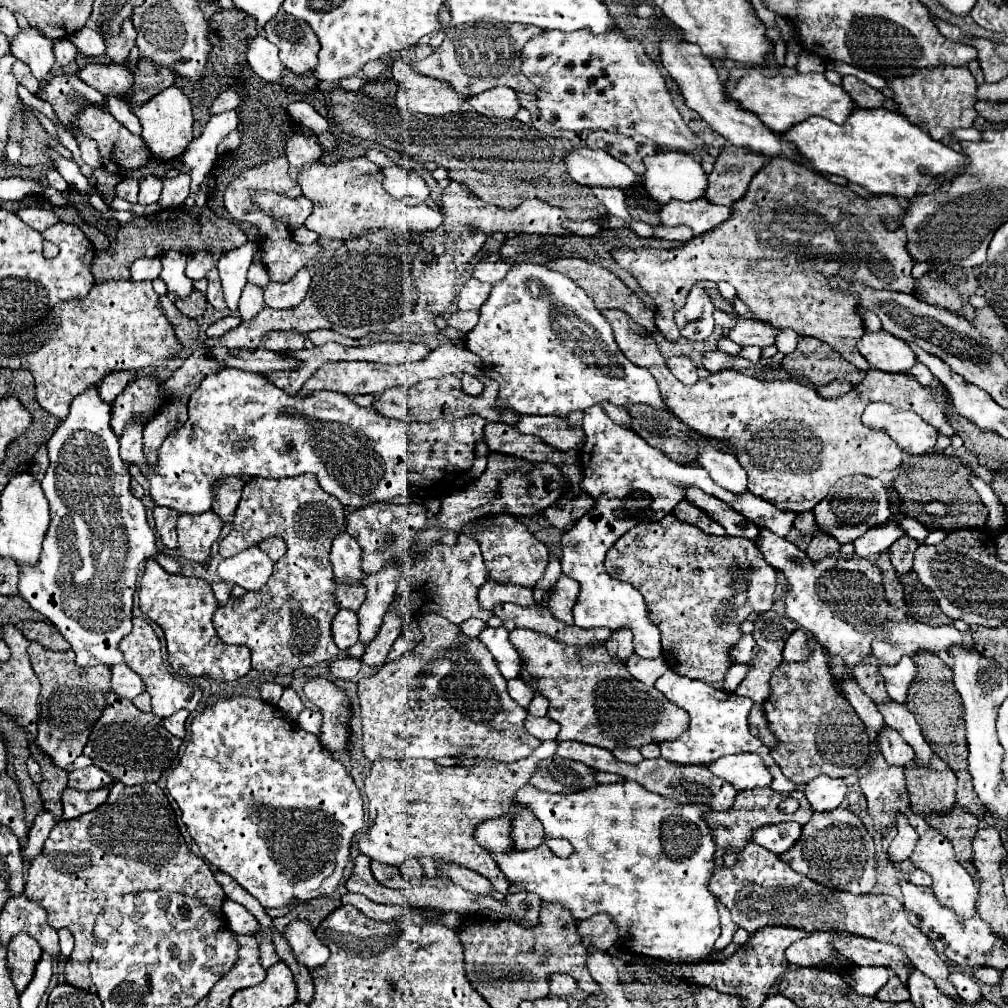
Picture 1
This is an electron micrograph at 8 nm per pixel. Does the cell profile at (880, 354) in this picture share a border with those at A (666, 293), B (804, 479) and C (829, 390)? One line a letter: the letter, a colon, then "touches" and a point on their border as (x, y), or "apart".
A: touches (860, 352)
B: touches (887, 371)
C: apart

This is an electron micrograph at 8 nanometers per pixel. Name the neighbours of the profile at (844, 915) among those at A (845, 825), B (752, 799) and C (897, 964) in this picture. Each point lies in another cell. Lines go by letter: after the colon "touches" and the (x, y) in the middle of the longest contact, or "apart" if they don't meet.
A: touches (817, 881)
B: touches (744, 846)
C: touches (890, 943)

